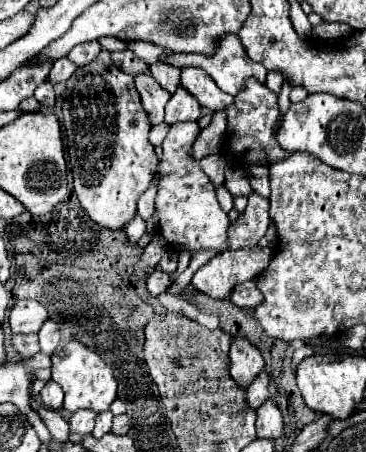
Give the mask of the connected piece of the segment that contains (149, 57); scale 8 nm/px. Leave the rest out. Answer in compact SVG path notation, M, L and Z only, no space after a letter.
M139 41L139 43L127 43L127 45L129 45L129 49L135 55L139 55L139 59L143 59L149 65L155 63L155 61L159 61L161 55L169 55L169 51L163 51L163 47L155 47L155 45L143 43L143 41Z

